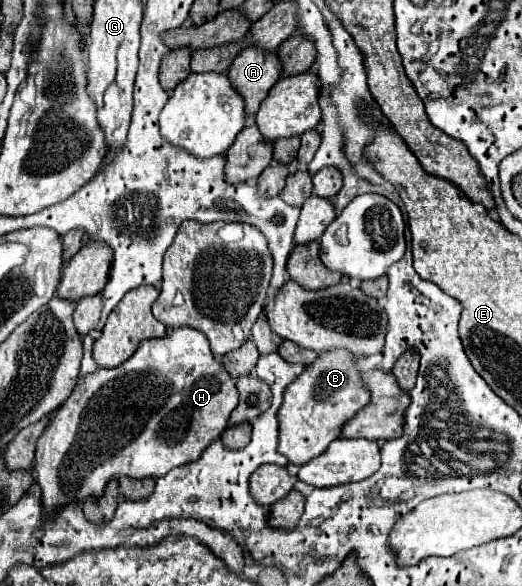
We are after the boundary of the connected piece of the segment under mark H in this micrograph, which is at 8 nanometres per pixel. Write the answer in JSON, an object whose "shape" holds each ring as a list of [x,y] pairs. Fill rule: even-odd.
{"shape":[[[179,326],[179,328],[173,328],[169,330],[167,336],[163,338],[149,338],[149,340],[143,340],[141,346],[137,348],[137,352],[127,360],[123,362],[121,366],[115,366],[115,368],[99,368],[97,372],[89,374],[83,378],[83,386],[85,386],[85,392],[81,394],[77,388],[73,390],[73,394],[65,400],[65,404],[53,414],[47,430],[43,432],[43,436],[37,440],[37,452],[35,452],[35,466],[33,466],[33,472],[37,474],[37,486],[41,488],[43,492],[43,506],[47,510],[57,510],[59,506],[67,506],[69,502],[83,502],[85,498],[89,498],[91,494],[99,496],[103,494],[107,482],[111,478],[119,478],[121,474],[127,474],[131,478],[145,478],[145,476],[153,476],[153,478],[159,478],[159,476],[165,476],[169,470],[181,466],[181,464],[187,464],[187,462],[193,462],[193,460],[199,460],[203,450],[221,436],[221,432],[229,426],[229,414],[235,410],[237,402],[239,402],[239,394],[237,394],[237,388],[235,388],[235,380],[231,378],[231,374],[227,374],[227,370],[223,368],[221,362],[215,360],[215,356],[211,354],[209,350],[209,342],[207,342],[207,336],[195,328],[189,328],[189,326]]]}

